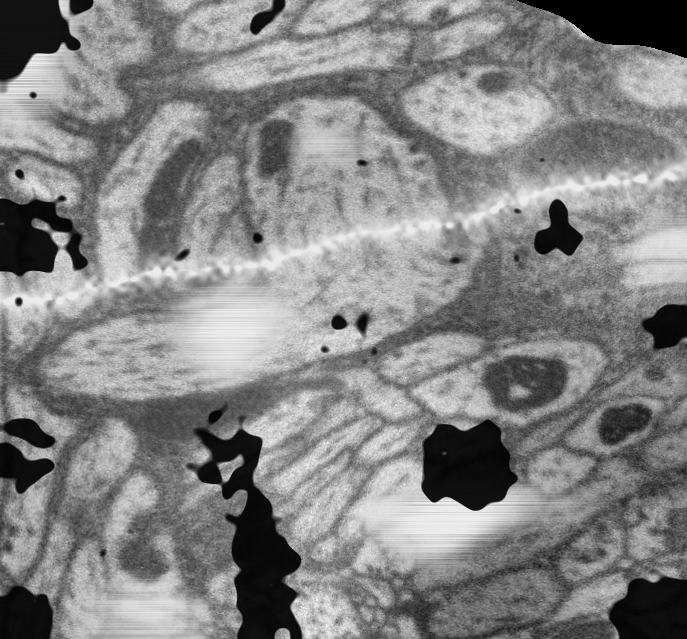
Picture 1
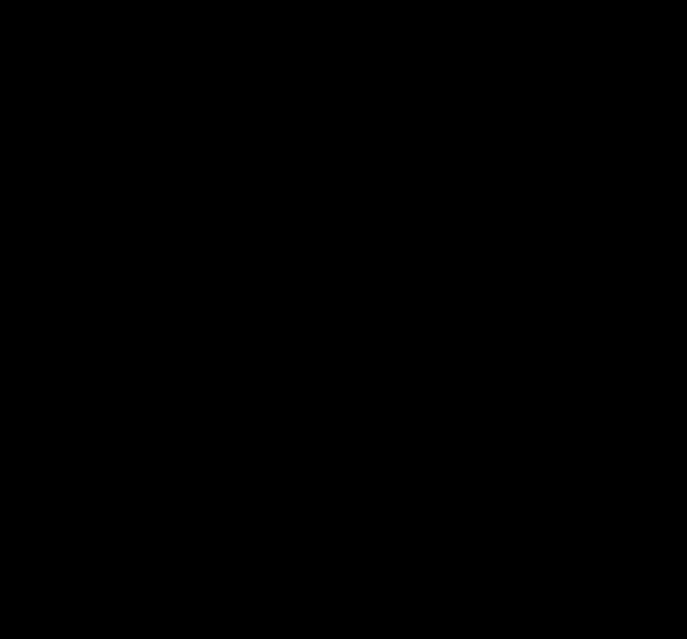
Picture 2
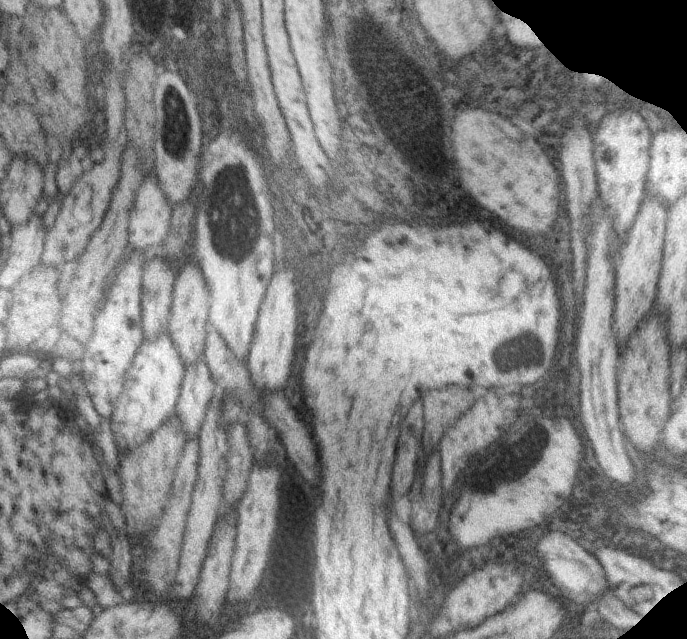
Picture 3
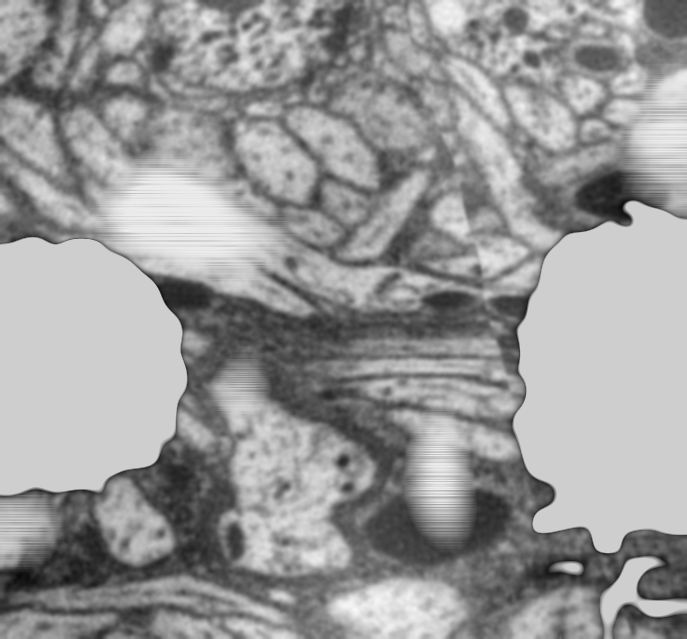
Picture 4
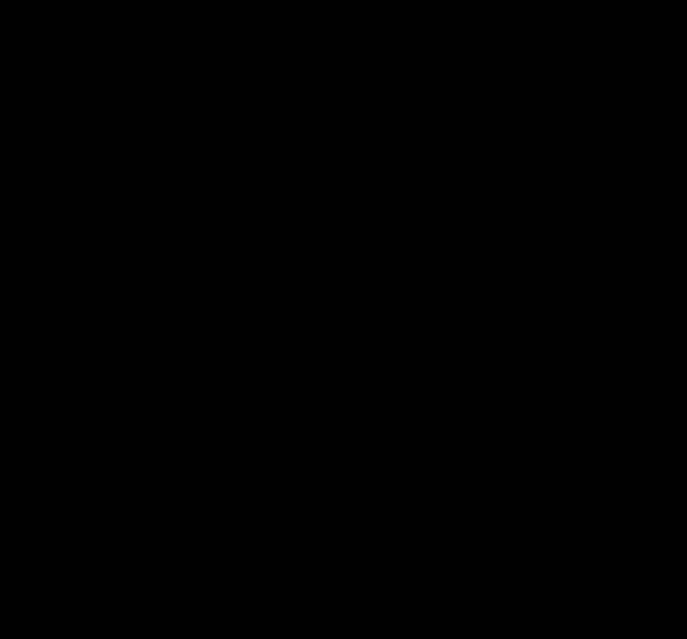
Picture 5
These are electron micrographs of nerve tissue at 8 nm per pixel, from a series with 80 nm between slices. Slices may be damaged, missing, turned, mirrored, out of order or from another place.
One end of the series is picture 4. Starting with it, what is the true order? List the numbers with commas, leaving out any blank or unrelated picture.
4, 3, 1

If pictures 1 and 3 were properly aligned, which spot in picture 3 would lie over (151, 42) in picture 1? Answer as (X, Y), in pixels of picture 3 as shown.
(650, 450)

